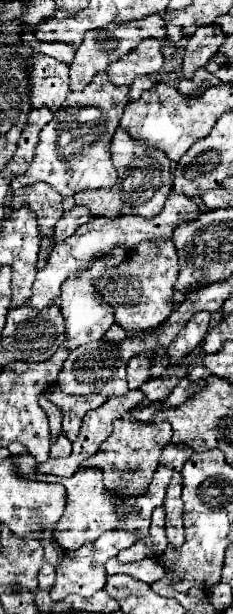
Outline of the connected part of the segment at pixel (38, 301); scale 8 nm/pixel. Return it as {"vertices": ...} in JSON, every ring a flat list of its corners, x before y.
{"vertices":[[171,192,167,196,165,208,155,218,143,218,143,216,117,216,117,218,103,218,101,216,101,218,91,218,87,224,79,226,73,236,69,236,67,240,55,244,55,248,51,252,51,258,47,260,47,266,37,272,37,278,33,282,31,306,37,308,37,310,49,306,49,302,53,302,59,296,59,288,61,288,63,280,69,274,77,274,77,272,85,270,97,256,109,254,115,246,123,244,123,248,131,250,143,240,155,242,155,240,161,240,161,238,171,238,173,230,179,226,179,222,193,220,197,216,199,216,199,208,193,206,193,212,189,212,189,198,185,194]]}

